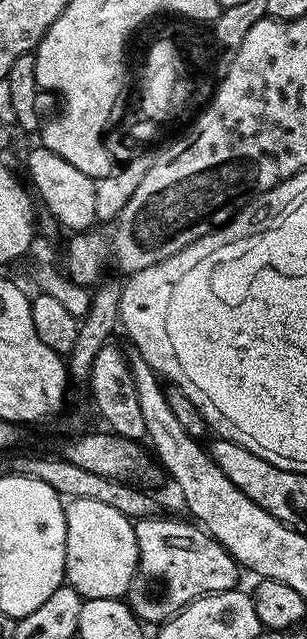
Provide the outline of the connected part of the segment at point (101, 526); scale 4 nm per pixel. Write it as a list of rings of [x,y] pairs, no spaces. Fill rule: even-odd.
[[[75,498],[66,505],[65,523],[65,582],[75,587],[82,599],[124,599],[137,575],[137,541],[130,518],[100,500]]]

